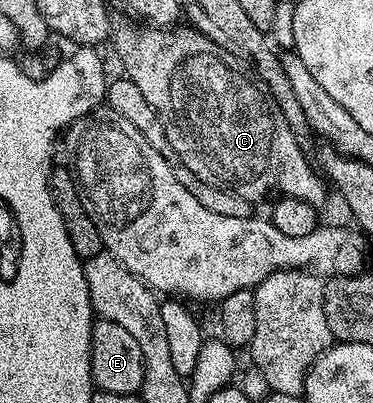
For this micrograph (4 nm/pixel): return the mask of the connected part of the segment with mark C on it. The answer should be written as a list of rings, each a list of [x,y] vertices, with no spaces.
[[[134,25],[113,26],[114,49],[126,68],[125,76],[136,83],[136,87],[140,87],[152,111],[156,111],[164,127],[164,135],[168,135],[168,143],[172,143],[176,155],[180,155],[184,167],[188,167],[192,175],[220,189],[231,189],[251,203],[257,202],[257,197],[279,189],[279,194],[304,199],[304,203],[322,207],[326,201],[327,182],[312,161],[310,166],[306,158],[307,150],[298,145],[280,107],[266,89],[265,82],[252,75],[249,68],[235,63],[232,54],[222,50],[193,27],[156,29]]]

